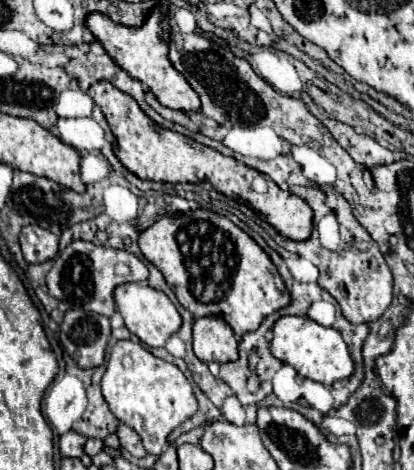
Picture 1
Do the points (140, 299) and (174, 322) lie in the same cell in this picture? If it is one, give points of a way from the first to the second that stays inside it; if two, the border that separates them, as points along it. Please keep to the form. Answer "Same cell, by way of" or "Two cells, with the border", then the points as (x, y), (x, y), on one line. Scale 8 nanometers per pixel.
Same cell, by way of (155, 313)

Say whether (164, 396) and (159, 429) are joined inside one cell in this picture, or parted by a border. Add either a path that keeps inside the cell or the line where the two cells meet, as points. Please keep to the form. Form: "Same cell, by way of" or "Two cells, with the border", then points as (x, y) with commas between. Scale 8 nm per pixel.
Same cell, by way of (168, 413)

